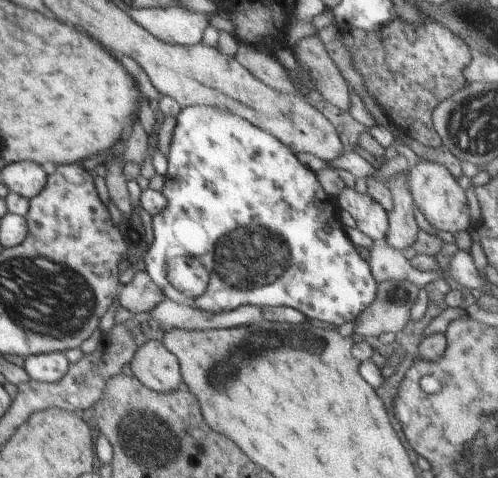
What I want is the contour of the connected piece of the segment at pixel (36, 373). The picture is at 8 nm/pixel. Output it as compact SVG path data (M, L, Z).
M64 351L48 352L27 357L24 369L31 380L52 383L58 382L66 375L69 364Z

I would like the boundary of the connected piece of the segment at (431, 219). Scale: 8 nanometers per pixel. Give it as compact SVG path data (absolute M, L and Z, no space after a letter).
M421 161L409 171L409 188L413 204L435 230L444 230L452 235L469 230L470 208L465 191L444 166L433 161Z

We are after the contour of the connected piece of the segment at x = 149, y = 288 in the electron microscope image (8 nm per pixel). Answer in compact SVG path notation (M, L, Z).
M136 270L134 278L121 288L117 302L120 307L136 315L150 312L165 298L163 291L145 271Z

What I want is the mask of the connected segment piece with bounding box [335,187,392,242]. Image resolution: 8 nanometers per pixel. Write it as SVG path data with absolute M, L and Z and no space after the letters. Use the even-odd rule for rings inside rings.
M344 188L335 198L338 206L356 221L357 229L374 242L384 242L389 233L389 214L370 194Z

